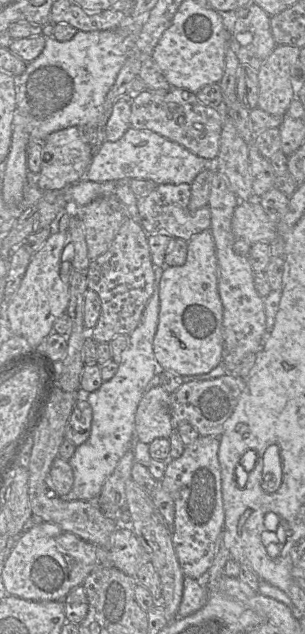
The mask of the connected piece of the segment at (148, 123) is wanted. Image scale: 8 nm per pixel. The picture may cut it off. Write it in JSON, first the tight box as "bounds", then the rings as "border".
{"bounds":[130,88,222,161],"border":[[[177,88],[168,91],[145,90],[134,95],[130,113],[131,127],[150,130],[178,143],[201,158],[215,161],[222,132],[222,117],[216,108],[202,105],[194,93]]]}

